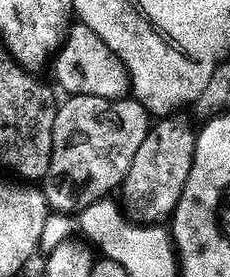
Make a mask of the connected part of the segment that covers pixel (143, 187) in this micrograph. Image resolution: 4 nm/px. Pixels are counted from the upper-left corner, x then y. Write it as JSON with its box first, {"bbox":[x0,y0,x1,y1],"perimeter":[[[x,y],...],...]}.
{"bbox":[121,117,197,223],"perimeter":[[[173,117],[162,118],[156,126],[150,126],[146,138],[141,141],[141,146],[137,147],[133,161],[123,177],[121,194],[123,193],[123,209],[128,218],[135,223],[159,223],[163,216],[174,214],[175,204],[181,199],[183,188],[187,180],[190,180],[191,169],[193,167],[193,157],[195,149],[197,153],[197,141],[192,131]]]}

